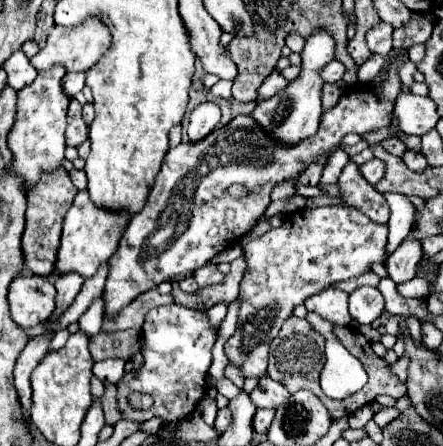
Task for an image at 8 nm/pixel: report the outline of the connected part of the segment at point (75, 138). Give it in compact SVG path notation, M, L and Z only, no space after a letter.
M71 100L69 104L69 126L67 126L67 146L79 146L81 142L87 140L87 130L89 126L85 124L81 116L81 104L77 100Z

